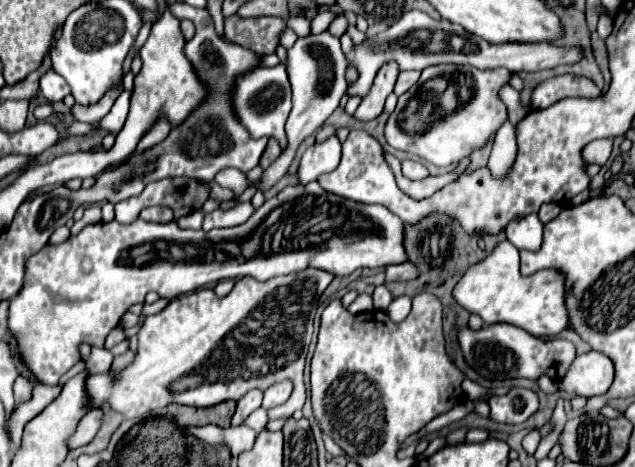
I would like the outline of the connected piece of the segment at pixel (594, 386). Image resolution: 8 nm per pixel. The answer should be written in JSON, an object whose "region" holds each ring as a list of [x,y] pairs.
{"region":[[[590,351],[578,355],[568,369],[566,377],[558,383],[560,391],[570,397],[596,397],[604,395],[614,381],[614,365],[612,359],[604,353]]]}

